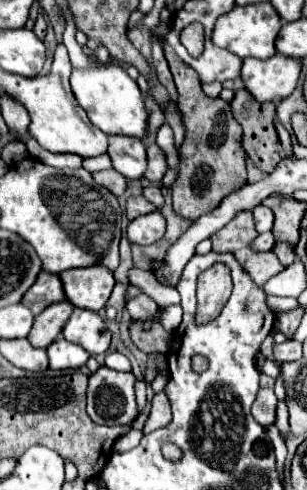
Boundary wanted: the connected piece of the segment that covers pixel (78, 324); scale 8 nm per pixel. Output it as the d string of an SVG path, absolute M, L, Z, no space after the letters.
M75 309L71 313L67 325L63 327L63 337L81 345L91 355L105 353L111 343L111 333L105 321L97 313L85 309Z

